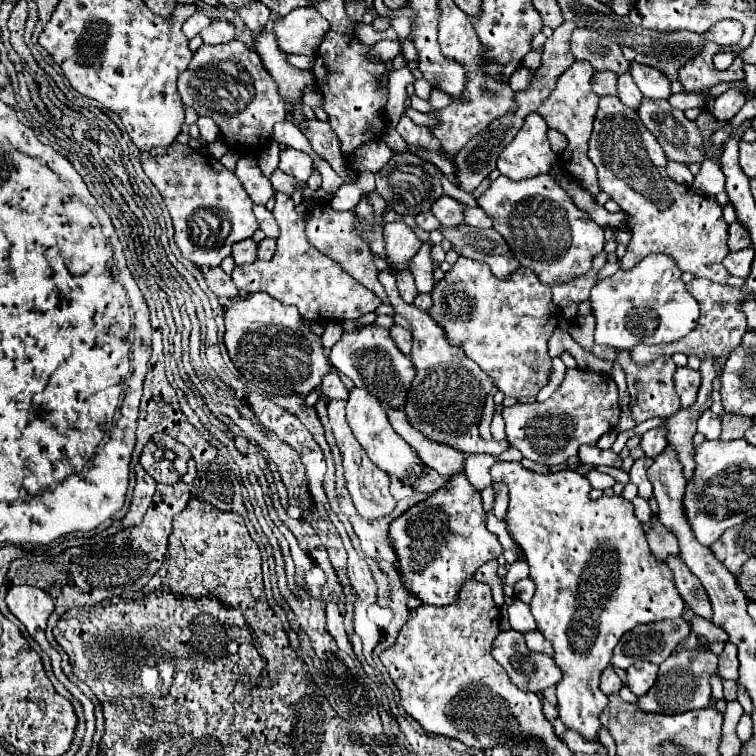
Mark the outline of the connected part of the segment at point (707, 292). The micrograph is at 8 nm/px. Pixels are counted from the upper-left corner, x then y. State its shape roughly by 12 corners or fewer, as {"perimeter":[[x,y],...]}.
{"perimeter":[[692,279],[700,305],[692,333],[676,343],[630,349],[648,365],[674,353],[728,357],[748,325],[742,287]]}

